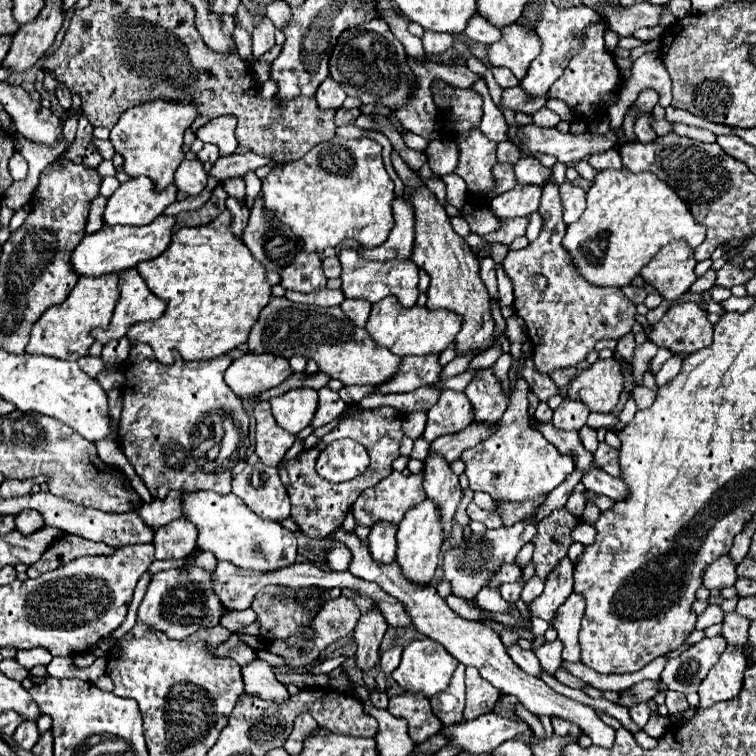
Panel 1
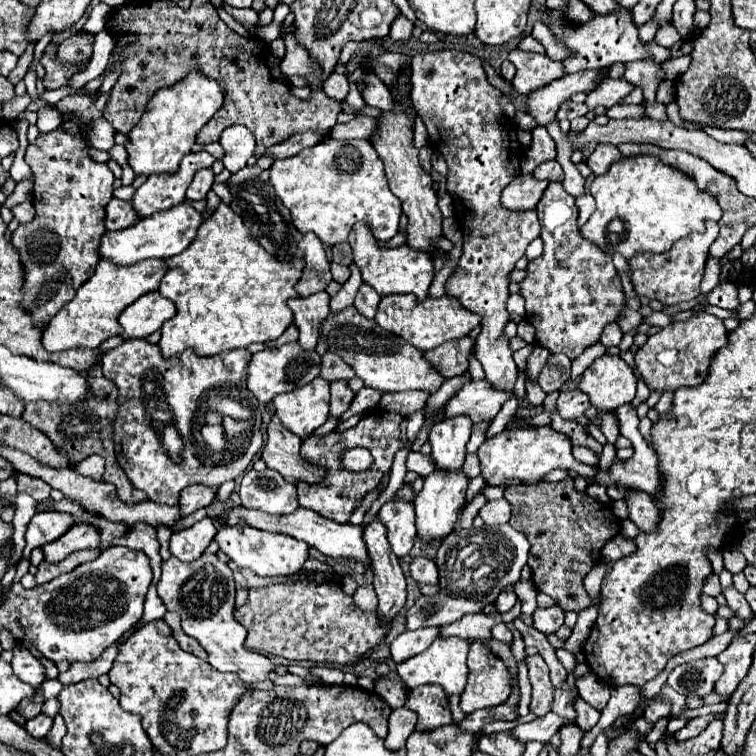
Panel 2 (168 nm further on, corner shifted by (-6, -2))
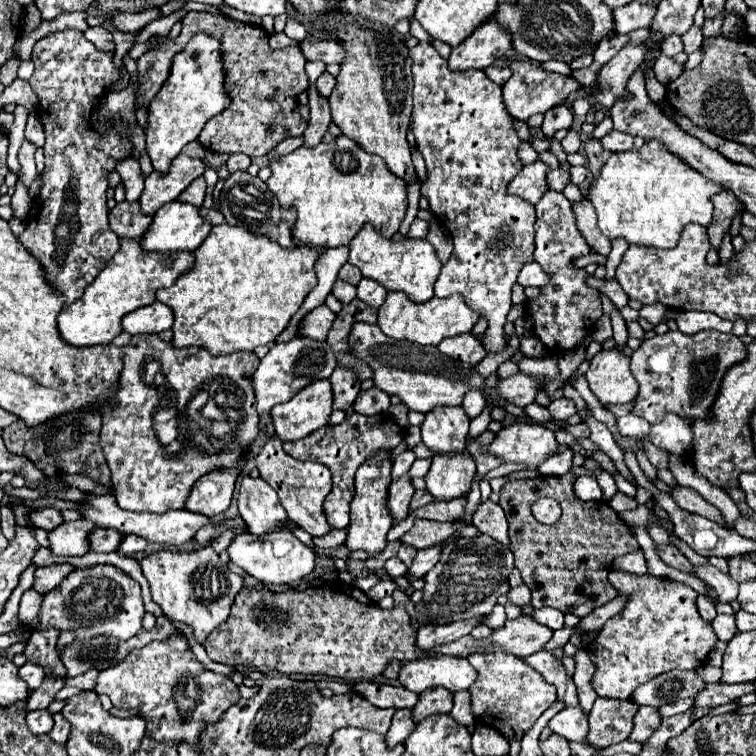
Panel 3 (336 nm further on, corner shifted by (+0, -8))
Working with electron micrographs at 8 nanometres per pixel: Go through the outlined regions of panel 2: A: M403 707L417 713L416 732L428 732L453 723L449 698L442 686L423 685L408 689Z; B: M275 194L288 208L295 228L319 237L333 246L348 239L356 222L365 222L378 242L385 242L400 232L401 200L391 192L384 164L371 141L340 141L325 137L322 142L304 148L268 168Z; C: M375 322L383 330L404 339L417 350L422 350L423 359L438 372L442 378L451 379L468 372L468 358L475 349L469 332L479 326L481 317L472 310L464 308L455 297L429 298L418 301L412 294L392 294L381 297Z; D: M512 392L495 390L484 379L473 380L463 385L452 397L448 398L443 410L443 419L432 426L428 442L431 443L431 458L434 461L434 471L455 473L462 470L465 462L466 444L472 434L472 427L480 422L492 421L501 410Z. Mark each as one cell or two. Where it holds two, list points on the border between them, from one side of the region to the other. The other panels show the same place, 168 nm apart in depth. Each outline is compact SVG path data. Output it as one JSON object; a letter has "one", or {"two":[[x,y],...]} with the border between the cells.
{"A":"one","B":"one","C":{"two":[[468,335],[445,341],[423,352]]},"D":{"two":[[443,419],[456,415],[465,415],[473,425]]}}

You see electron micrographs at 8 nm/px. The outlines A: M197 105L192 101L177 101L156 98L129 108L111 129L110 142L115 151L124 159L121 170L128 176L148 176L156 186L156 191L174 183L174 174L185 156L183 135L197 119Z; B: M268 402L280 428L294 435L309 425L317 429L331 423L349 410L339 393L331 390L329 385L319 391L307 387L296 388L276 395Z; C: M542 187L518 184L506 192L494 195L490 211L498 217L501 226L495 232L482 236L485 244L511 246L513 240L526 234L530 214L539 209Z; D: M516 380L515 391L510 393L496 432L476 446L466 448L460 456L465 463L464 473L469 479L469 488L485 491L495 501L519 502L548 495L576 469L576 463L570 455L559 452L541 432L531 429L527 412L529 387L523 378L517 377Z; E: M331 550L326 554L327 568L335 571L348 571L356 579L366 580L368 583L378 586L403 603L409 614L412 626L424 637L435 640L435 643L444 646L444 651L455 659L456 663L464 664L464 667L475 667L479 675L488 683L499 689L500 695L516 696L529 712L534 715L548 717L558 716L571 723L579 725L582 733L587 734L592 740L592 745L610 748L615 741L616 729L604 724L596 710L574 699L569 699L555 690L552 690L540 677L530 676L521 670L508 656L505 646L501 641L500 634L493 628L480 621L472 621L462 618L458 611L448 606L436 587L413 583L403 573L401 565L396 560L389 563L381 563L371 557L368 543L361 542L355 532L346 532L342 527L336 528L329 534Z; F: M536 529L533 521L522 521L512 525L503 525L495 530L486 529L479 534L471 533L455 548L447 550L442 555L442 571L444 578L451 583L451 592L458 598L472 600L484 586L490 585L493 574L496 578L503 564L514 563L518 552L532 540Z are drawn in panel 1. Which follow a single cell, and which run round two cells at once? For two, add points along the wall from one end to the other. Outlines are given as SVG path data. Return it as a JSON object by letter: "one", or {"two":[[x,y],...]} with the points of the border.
{"A":"one","B":{"two":[[318,391],[317,407],[310,422],[311,424]]},"C":{"two":[[529,216],[501,217],[499,219]]},"D":"one","E":{"two":[[330,541],[340,542],[349,552],[348,570]]},"F":"one"}

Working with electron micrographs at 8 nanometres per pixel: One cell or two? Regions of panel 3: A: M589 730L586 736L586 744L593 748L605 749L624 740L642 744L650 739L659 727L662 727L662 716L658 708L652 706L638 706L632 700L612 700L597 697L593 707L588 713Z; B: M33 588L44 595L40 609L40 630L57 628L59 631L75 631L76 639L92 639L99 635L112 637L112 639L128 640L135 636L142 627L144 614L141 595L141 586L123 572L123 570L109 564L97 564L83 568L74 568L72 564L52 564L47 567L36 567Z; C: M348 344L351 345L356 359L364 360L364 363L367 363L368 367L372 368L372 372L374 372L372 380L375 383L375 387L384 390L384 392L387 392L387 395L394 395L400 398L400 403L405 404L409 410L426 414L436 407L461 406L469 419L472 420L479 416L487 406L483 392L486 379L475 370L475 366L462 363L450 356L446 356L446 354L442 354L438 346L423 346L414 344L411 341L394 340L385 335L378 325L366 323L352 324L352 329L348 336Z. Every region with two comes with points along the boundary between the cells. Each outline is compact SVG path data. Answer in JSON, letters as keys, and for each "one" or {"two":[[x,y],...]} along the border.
{"A":{"two":[[639,706],[633,716],[633,726],[628,739]]},"B":{"two":[[74,568],[56,587],[43,594]]},"C":{"two":[[482,390],[472,389],[469,391],[462,398],[461,406]]}}

